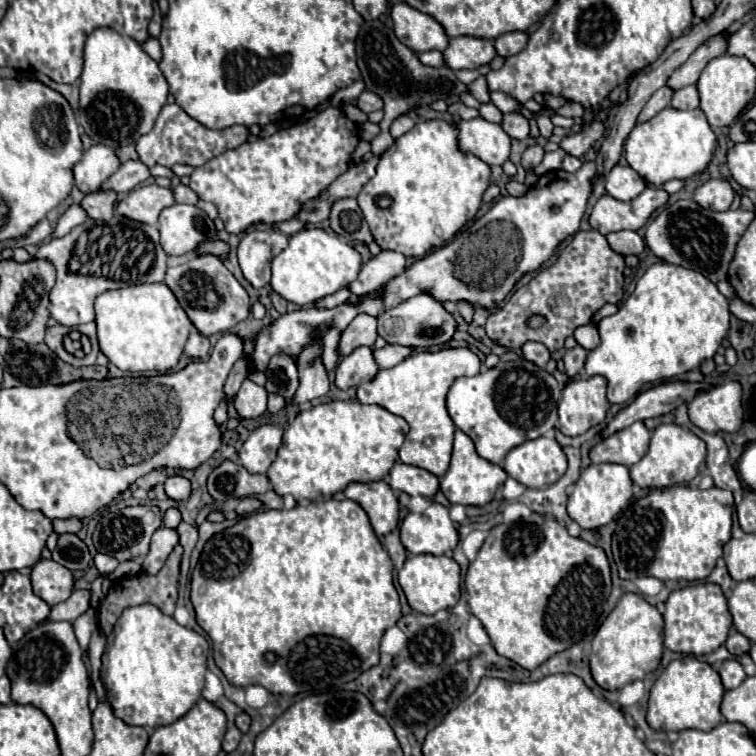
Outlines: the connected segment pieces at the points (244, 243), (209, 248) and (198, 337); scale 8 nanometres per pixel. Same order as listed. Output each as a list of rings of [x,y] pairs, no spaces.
[[[267,229],[245,233],[237,247],[237,259],[243,271],[243,277],[255,287],[261,289],[271,279],[271,259],[287,247],[287,235]]]
[[[213,239],[213,241],[201,243],[195,253],[213,253],[213,255],[217,255],[217,257],[225,257],[227,251],[229,251],[229,245],[227,245],[227,243],[219,241],[219,239]]]
[[[193,329],[191,335],[189,335],[189,341],[187,341],[187,345],[185,345],[185,353],[187,353],[189,357],[199,357],[199,359],[203,359],[203,357],[209,355],[209,349],[211,349],[209,339],[207,339],[205,335],[201,335],[197,329]]]

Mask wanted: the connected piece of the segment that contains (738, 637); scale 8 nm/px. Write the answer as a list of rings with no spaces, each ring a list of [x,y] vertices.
[[[731,633],[727,637],[727,641],[725,641],[725,647],[729,649],[731,655],[737,657],[737,655],[743,655],[743,653],[747,653],[751,649],[751,641],[741,633]]]

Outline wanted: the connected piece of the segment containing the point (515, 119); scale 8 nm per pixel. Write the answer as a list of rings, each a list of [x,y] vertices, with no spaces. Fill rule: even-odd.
[[[507,113],[503,117],[503,123],[501,127],[505,129],[505,133],[511,137],[511,139],[527,139],[529,137],[529,121],[521,115],[521,113]]]

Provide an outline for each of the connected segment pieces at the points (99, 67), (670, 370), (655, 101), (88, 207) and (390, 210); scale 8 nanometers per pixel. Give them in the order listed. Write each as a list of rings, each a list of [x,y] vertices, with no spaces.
[[[95,29],[87,37],[83,59],[87,59],[87,63],[83,65],[83,73],[81,73],[81,87],[79,87],[81,103],[77,111],[77,119],[81,127],[95,143],[101,143],[113,149],[133,145],[141,135],[153,129],[153,123],[157,121],[161,107],[167,103],[169,87],[159,65],[143,51],[143,47],[135,39],[123,37],[113,29]]]
[[[655,263],[637,281],[633,295],[621,305],[621,309],[599,323],[601,345],[589,351],[585,361],[585,373],[599,373],[607,379],[609,403],[627,403],[635,399],[635,395],[645,385],[673,379],[681,373],[697,369],[705,359],[711,359],[731,329],[729,319],[729,300],[719,293],[715,283],[711,283],[693,269],[671,263]]]
[[[669,87],[657,89],[657,91],[651,95],[651,99],[647,101],[647,105],[643,107],[643,111],[639,113],[637,123],[647,123],[649,119],[653,119],[653,115],[657,115],[659,111],[663,111],[663,109],[669,105],[671,95],[673,95],[673,91],[671,91]]]
[[[95,191],[85,195],[85,199],[81,201],[81,207],[89,213],[91,219],[109,221],[115,211],[115,201],[117,201],[115,191]]]
[[[433,119],[417,123],[381,155],[377,173],[363,185],[357,203],[375,237],[375,243],[381,249],[397,251],[407,259],[421,259],[427,255],[427,251],[433,251],[453,239],[457,231],[477,215],[483,193],[489,187],[489,177],[491,171],[487,163],[471,153],[457,149],[457,129],[441,119]]]

